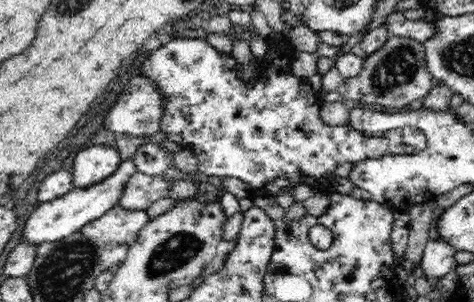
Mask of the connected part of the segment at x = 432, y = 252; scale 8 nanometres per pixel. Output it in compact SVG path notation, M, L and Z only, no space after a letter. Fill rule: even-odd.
M429 240L424 247L418 271L427 279L441 279L455 267L455 253L455 248L445 240Z

